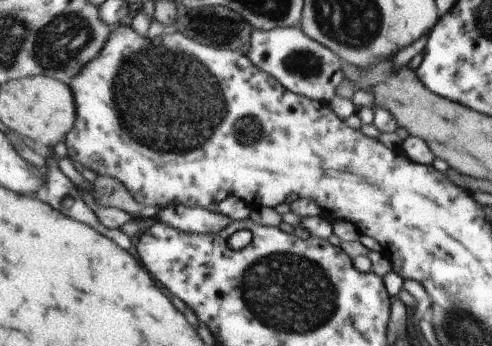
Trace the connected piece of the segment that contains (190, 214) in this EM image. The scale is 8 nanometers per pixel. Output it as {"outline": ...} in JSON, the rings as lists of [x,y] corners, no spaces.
{"outline":[[[185,204],[161,207],[155,218],[189,234],[217,234],[223,232],[232,222],[220,212],[209,212],[204,207],[189,207]]]}

